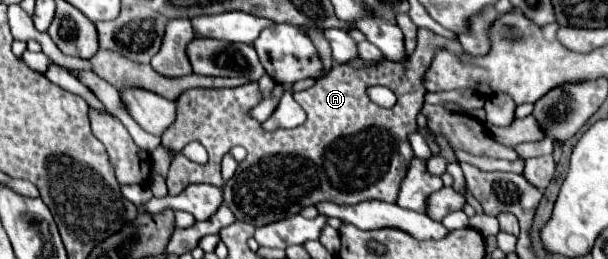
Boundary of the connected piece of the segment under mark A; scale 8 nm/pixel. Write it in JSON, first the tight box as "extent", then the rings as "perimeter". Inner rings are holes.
{"extent":[162,29,464,227],"perimeter":[[[418,29],[418,45],[416,51],[404,63],[372,63],[366,67],[350,67],[334,65],[330,73],[316,81],[312,87],[294,93],[298,105],[306,111],[306,121],[294,129],[276,129],[264,131],[258,121],[248,117],[248,111],[260,103],[260,91],[256,83],[246,83],[236,89],[188,89],[176,99],[176,121],[162,135],[162,143],[174,149],[178,155],[174,157],[168,171],[170,191],[182,189],[182,161],[188,161],[180,151],[190,143],[198,141],[202,145],[212,145],[212,133],[220,133],[222,145],[242,145],[248,149],[246,159],[238,165],[232,179],[228,179],[222,187],[224,203],[236,215],[236,221],[252,223],[254,227],[262,227],[268,223],[276,223],[278,219],[286,219],[286,215],[298,215],[304,207],[332,201],[338,205],[358,205],[368,199],[378,199],[384,203],[394,203],[398,195],[400,181],[408,171],[408,163],[414,153],[408,143],[408,135],[416,131],[416,115],[424,105],[424,95],[428,93],[424,87],[424,71],[432,65],[432,59],[438,49],[446,49],[454,55],[462,55],[464,49],[456,39],[444,39],[428,29]],[[374,86],[389,87],[396,95],[396,105],[392,109],[378,107],[366,95],[366,89]]]}

